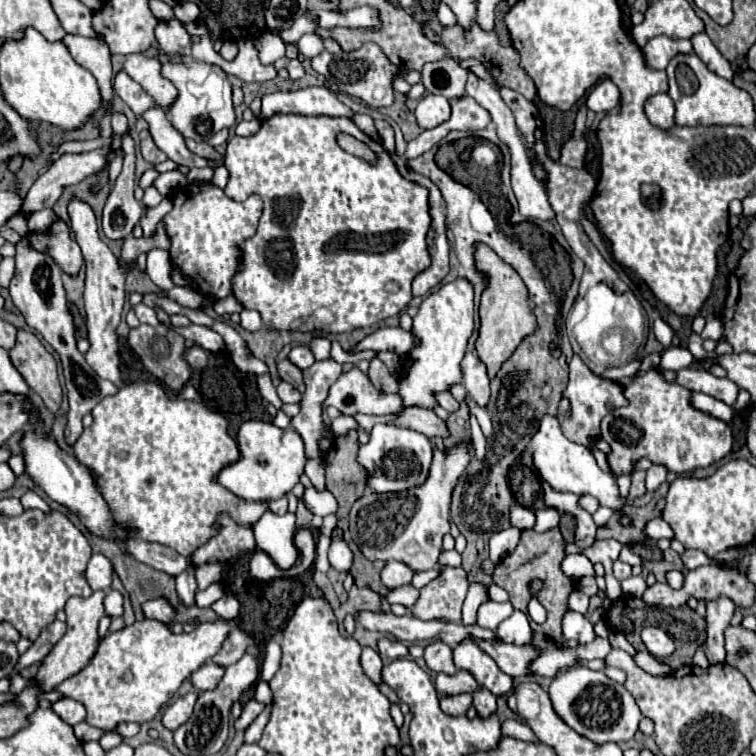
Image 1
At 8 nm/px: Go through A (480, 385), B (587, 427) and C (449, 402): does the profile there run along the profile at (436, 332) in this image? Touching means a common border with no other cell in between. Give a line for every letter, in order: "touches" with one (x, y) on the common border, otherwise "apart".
A: touches (461, 367)
B: apart
C: touches (437, 393)

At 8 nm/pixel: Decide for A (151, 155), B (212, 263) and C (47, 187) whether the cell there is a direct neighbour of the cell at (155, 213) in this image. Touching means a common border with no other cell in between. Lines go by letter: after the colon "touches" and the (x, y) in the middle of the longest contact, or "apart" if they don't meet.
A: apart
B: touches (170, 208)
C: apart

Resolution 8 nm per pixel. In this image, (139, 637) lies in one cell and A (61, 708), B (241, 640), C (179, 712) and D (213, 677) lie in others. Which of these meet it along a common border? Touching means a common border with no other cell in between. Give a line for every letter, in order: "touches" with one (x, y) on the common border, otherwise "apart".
A: touches (79, 702)
B: touches (222, 643)
C: touches (167, 703)
D: touches (197, 669)

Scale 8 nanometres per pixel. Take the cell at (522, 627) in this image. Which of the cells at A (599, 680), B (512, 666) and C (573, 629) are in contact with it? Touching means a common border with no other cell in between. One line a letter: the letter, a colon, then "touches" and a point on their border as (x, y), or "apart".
A: apart
B: touches (511, 641)
C: apart

